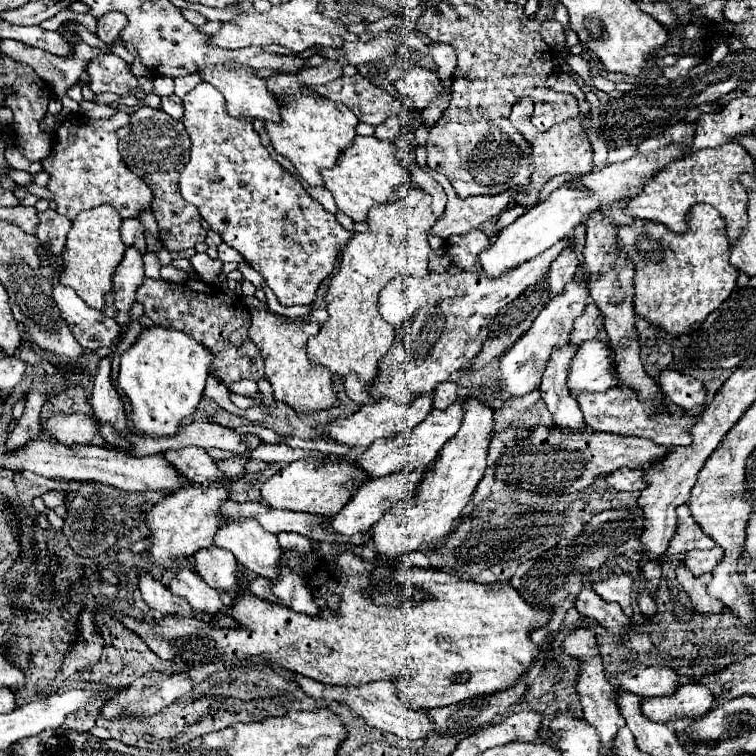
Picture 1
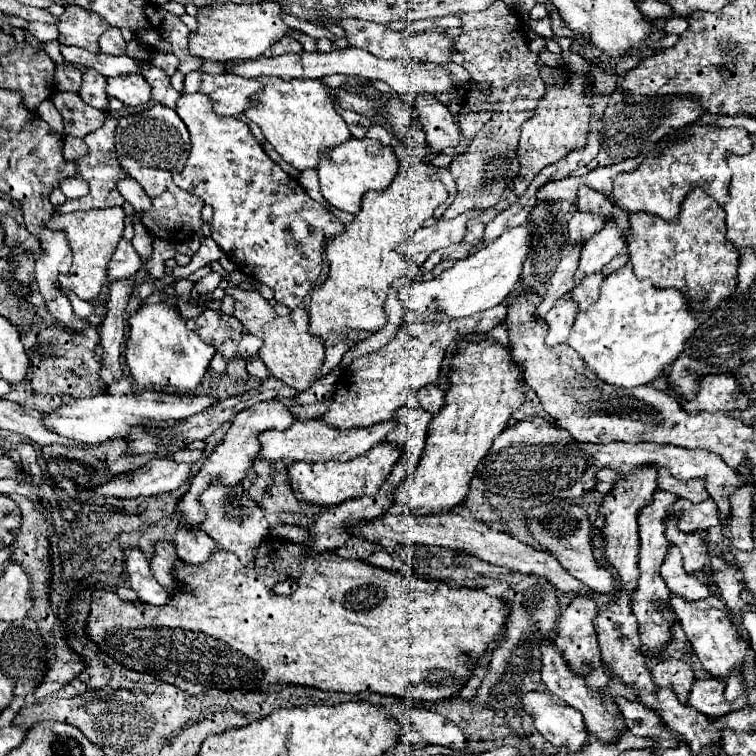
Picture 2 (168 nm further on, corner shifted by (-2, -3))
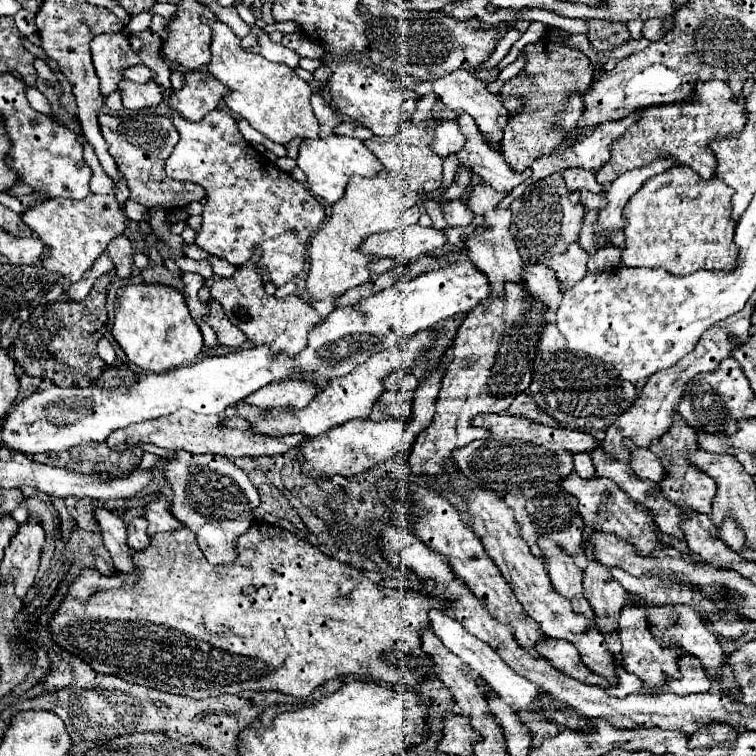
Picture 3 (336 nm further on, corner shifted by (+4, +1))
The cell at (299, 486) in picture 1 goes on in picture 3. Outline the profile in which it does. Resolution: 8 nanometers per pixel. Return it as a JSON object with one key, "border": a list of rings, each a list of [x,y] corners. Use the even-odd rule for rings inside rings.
{"border":[[[439,364],[437,368],[431,368],[431,378],[421,380],[419,390],[415,390],[411,422],[401,422],[395,418],[389,418],[383,422],[373,422],[373,420],[347,422],[345,426],[337,426],[337,430],[329,430],[329,434],[323,434],[321,438],[313,438],[305,446],[301,446],[301,454],[303,454],[303,460],[299,462],[301,476],[305,478],[331,478],[331,476],[351,478],[351,476],[367,472],[375,464],[381,464],[393,458],[399,452],[409,450],[417,434],[425,430],[425,426],[429,426],[433,418],[433,406],[439,394],[439,382],[441,382],[443,368],[445,368],[443,364]]]}

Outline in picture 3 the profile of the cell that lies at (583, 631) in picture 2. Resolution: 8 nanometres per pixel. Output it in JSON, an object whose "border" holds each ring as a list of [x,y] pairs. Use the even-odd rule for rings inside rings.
{"border":[[[539,542],[547,564],[549,564],[549,578],[555,586],[555,590],[565,596],[570,602],[575,598],[583,596],[583,574],[581,568],[575,566],[573,558],[569,558],[563,550],[557,550],[553,542]]]}

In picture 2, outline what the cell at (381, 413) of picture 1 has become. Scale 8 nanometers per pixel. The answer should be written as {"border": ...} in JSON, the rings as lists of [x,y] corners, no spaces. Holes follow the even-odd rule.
{"border":[[[307,420],[307,422],[295,422],[289,430],[277,432],[277,430],[267,430],[263,434],[259,434],[259,454],[257,458],[263,460],[281,460],[281,458],[289,458],[289,460],[319,460],[319,462],[327,462],[327,460],[351,460],[355,456],[365,454],[367,450],[371,450],[375,444],[383,442],[385,436],[395,428],[395,422],[387,420],[375,426],[367,426],[367,428],[353,428],[353,430],[337,430],[331,428],[319,420]]]}

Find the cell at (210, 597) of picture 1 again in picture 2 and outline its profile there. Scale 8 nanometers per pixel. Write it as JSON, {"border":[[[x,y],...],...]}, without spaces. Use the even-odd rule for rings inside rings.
{"border":[[[157,542],[153,546],[153,556],[149,558],[151,562],[151,572],[155,572],[155,578],[167,588],[167,590],[175,590],[177,582],[175,578],[171,578],[169,570],[171,570],[171,564],[175,562],[177,554],[175,554],[175,548],[171,542]]]}

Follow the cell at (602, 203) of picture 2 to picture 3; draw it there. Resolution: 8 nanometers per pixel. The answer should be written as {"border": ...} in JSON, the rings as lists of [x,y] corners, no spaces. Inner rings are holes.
{"border":[[[567,168],[563,174],[569,190],[589,190],[593,194],[601,194],[603,186],[595,180],[595,172],[583,168]]]}

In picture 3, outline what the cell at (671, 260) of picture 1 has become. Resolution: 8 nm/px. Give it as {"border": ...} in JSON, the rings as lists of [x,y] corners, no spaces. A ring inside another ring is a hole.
{"border":[[[673,166],[667,172],[649,178],[641,190],[627,202],[625,206],[625,250],[623,250],[623,264],[637,268],[663,268],[675,276],[689,276],[697,270],[721,270],[731,272],[737,260],[737,246],[733,244],[733,230],[735,222],[729,218],[733,190],[725,186],[721,180],[703,180],[697,172],[689,166]]]}

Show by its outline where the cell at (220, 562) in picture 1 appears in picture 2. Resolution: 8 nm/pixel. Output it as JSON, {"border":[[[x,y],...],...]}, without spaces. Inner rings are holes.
{"border":[[[183,524],[177,526],[173,544],[175,544],[177,556],[185,562],[191,562],[191,564],[205,562],[211,556],[211,552],[219,548],[215,542],[211,542],[211,538],[201,528],[187,530],[187,526],[183,526]]]}

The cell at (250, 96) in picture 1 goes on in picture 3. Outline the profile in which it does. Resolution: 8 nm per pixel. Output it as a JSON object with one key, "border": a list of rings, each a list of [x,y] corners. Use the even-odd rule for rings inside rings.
{"border":[[[193,70],[185,74],[183,88],[169,96],[169,104],[171,108],[181,110],[181,116],[197,122],[211,110],[217,110],[227,94],[229,90],[225,90],[217,78]]]}

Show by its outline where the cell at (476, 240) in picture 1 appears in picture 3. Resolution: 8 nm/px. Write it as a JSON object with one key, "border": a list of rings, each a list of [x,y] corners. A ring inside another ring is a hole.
{"border":[[[453,200],[453,202],[445,204],[447,226],[469,226],[473,222],[473,218],[475,218],[475,214],[461,200]]]}

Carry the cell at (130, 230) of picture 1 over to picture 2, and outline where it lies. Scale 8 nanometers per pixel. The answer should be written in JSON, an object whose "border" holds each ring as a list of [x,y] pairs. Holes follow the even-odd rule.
{"border":[[[121,240],[107,266],[107,280],[115,282],[115,280],[131,278],[139,268],[141,268],[139,254],[135,252],[135,248],[131,246],[129,240]]]}

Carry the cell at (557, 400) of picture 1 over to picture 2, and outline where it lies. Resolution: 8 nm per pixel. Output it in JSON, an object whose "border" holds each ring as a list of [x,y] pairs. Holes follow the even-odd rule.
{"border":[[[569,296],[557,300],[557,304],[545,316],[545,322],[549,324],[549,334],[545,338],[547,346],[557,346],[567,342],[571,324],[575,322],[575,314],[577,314],[577,304]]]}

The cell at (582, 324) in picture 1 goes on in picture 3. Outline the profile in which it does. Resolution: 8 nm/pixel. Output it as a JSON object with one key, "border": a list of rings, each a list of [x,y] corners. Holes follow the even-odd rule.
{"border":[[[573,244],[565,254],[549,258],[547,266],[557,270],[557,278],[565,286],[573,288],[587,274],[587,260],[589,260],[589,254],[579,244]]]}

